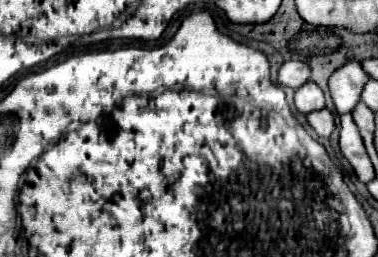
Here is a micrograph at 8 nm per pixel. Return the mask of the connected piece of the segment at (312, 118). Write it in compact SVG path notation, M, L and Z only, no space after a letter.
M323 108L323 110L315 110L311 114L307 114L307 122L313 126L313 130L323 136L329 138L331 132L335 130L335 116L331 114L331 110Z

